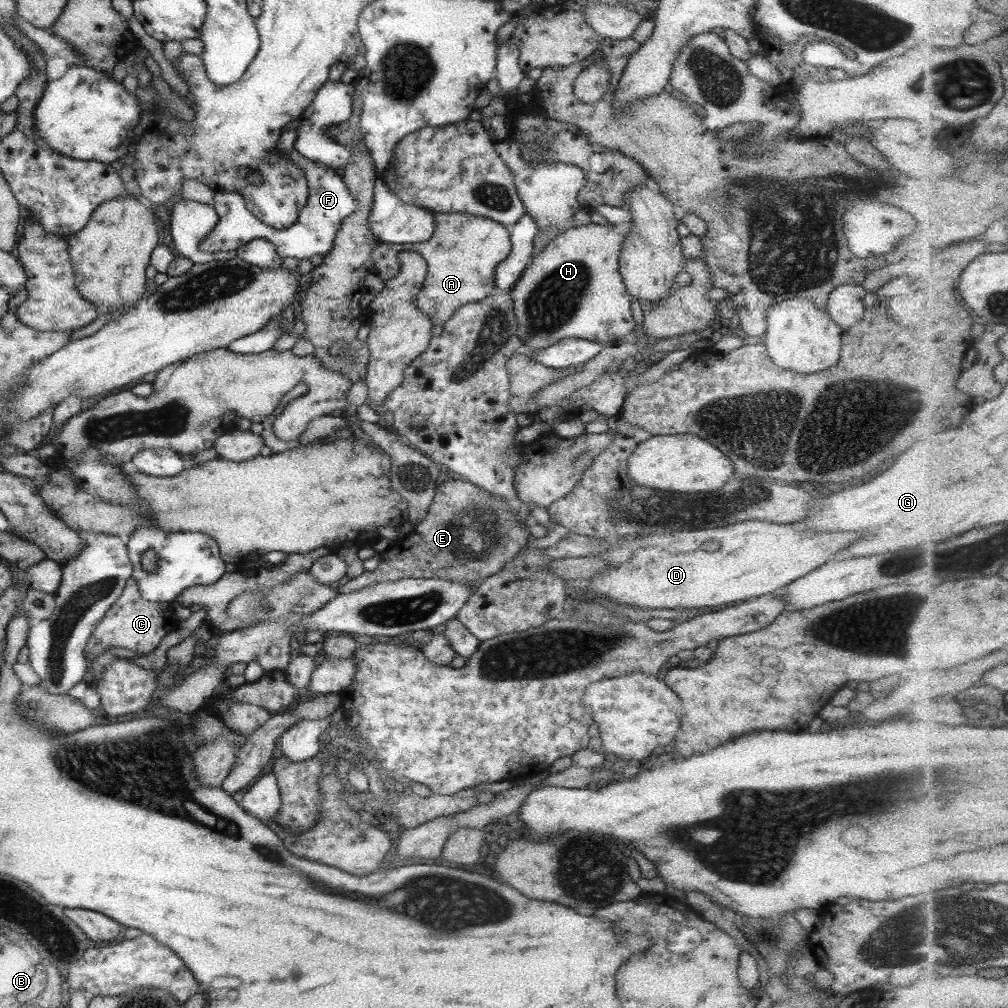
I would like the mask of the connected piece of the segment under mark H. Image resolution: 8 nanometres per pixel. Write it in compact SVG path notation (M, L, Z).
M589 223L586 225L569 227L557 234L557 236L553 237L553 239L545 245L545 248L543 248L538 255L535 255L535 257L530 259L528 268L523 269L519 280L510 290L512 311L518 325L518 330L515 332L515 335L518 337L521 345L527 346L527 348L531 351L537 351L543 348L551 347L554 343L559 343L559 340L562 339L582 339L605 346L606 344L618 343L618 340L632 332L632 329L635 326L635 322L631 317L631 306L629 306L632 296L627 293L625 285L623 285L623 281L621 280L621 275L618 271L620 248L623 246L624 238L625 232L615 230L615 226L609 224L599 225L596 223Z

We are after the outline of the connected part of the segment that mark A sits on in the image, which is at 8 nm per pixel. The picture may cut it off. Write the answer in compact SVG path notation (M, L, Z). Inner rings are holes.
M429 211L429 213L433 213L433 232L427 240L398 247L389 243L378 243L371 250L369 257L371 257L372 271L384 282L395 276L398 271L399 266L395 253L405 248L421 255L427 268L417 308L429 317L432 326L443 327L447 318L461 305L475 302L475 300L483 300L483 298L489 296L493 291L493 270L507 256L511 245L509 244L508 228L494 220L489 220L489 218L473 216L463 212L440 213Z

